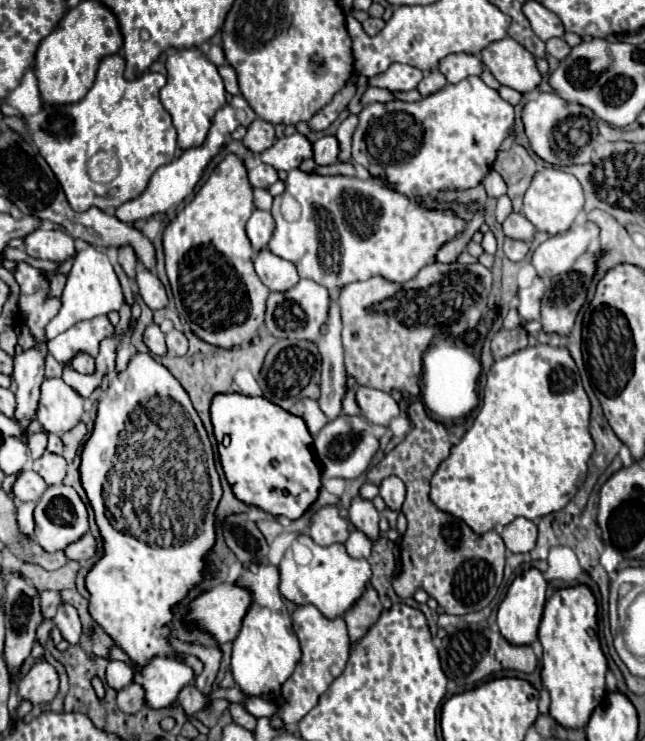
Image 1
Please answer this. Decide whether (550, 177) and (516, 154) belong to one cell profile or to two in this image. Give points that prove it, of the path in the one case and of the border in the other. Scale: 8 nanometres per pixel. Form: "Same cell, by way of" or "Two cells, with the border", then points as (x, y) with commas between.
Two cells, with the border (521, 213), (524, 194), (530, 187), (538, 169)

